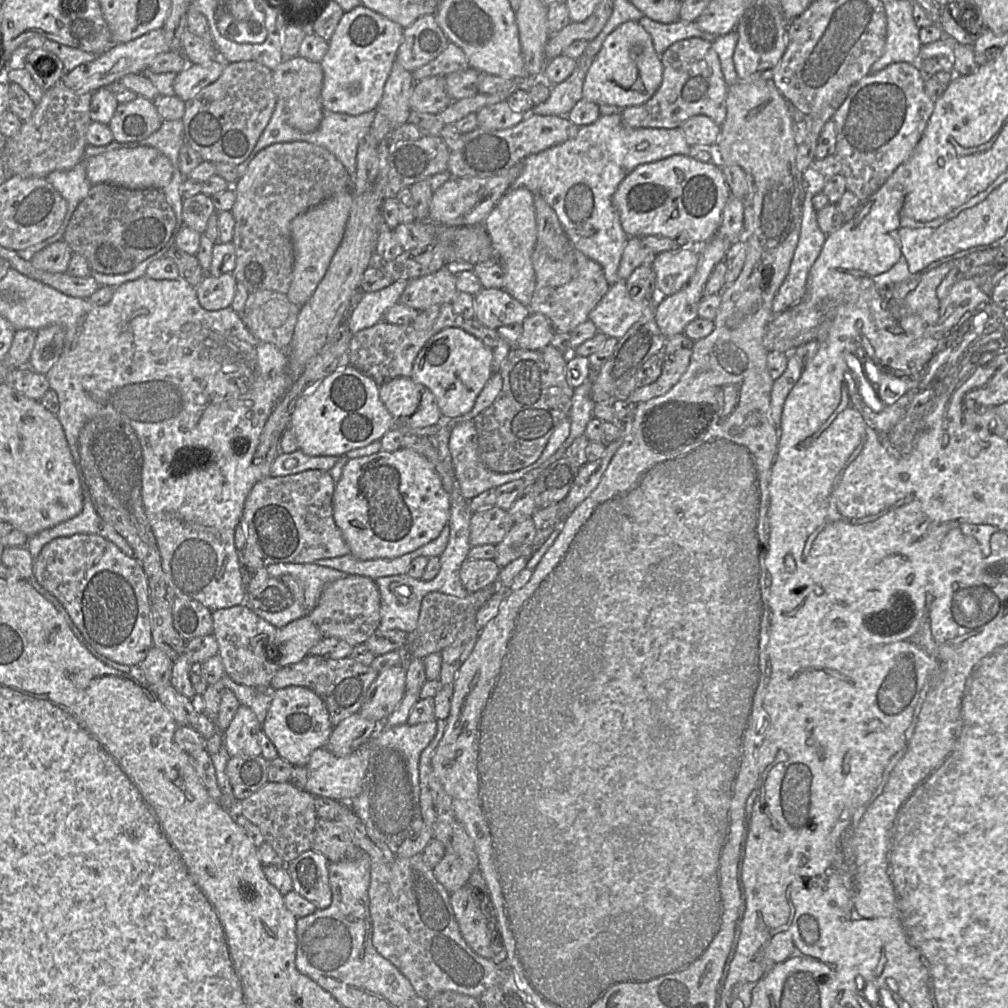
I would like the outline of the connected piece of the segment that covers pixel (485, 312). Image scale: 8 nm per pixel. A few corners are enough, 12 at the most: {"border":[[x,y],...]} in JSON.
{"border":[[504,289],[474,297],[475,319],[491,329],[522,324],[529,307]]}

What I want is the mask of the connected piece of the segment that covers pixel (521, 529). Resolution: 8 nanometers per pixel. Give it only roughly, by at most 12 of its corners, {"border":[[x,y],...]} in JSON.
{"border":[[532,518],[516,522],[496,545],[501,569],[535,552]]}

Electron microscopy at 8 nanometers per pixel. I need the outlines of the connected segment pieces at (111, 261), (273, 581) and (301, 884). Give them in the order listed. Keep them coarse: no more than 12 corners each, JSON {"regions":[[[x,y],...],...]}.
{"regions":[[[92,185],[62,240],[124,274],[176,224],[166,194]],[[268,577],[247,595],[250,609],[279,612],[293,594],[279,578]],[[313,848],[286,864],[292,890],[317,909],[332,901],[328,859]]]}

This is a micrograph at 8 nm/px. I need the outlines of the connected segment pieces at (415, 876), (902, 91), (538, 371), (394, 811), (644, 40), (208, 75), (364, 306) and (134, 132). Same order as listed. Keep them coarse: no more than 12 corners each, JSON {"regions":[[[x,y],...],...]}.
{"regions":[[[422,854],[372,862],[373,946],[422,1001],[499,968],[462,937]],[[918,65],[853,85],[833,116],[846,190],[865,201],[934,110]],[[511,348],[473,419],[496,473],[538,460],[569,417],[568,356]],[[436,720],[379,729],[348,801],[395,854],[424,825],[419,759]],[[628,21],[604,40],[582,99],[625,109],[659,89],[661,56]],[[220,57],[188,64],[174,79],[175,95],[193,98],[221,76]],[[411,280],[363,293],[346,322],[355,335],[383,320]],[[153,100],[117,106],[108,126],[115,141],[150,136],[162,122]]]}

